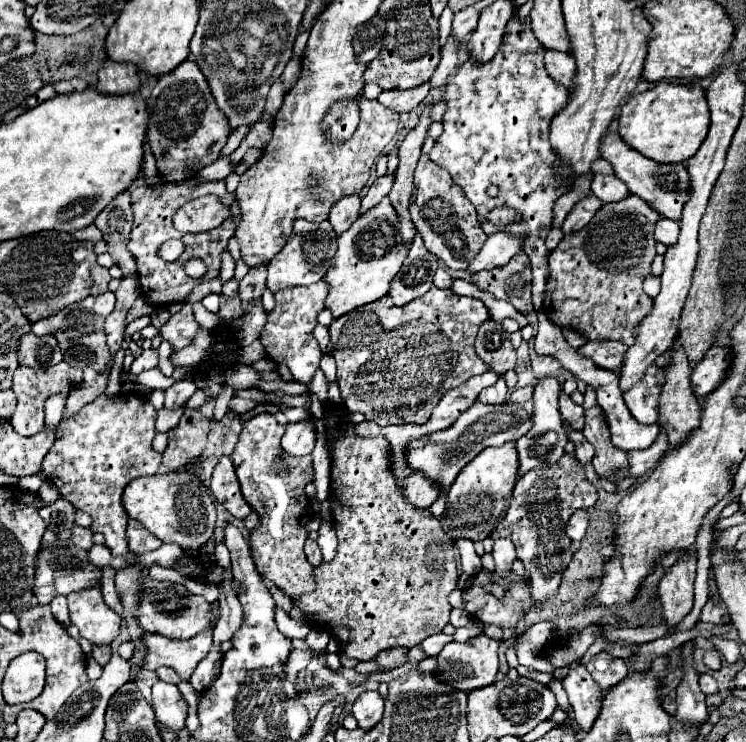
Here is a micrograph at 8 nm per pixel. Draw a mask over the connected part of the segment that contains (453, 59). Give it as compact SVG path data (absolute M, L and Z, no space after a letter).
M450 35L446 45L442 47L442 61L430 79L430 91L442 89L448 85L452 73L458 67L458 51L460 51L460 43L456 43L456 39L452 39L452 35Z

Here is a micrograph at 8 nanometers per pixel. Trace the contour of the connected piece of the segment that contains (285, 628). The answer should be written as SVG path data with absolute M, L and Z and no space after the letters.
M280 605L276 611L276 623L278 623L278 629L292 639L304 639L310 633L310 625L306 621L294 621Z

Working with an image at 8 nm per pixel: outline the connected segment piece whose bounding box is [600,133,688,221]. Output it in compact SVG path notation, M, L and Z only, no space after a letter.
M606 133L606 137L602 139L602 149L600 149L602 157L608 159L616 171L616 177L620 177L630 193L638 195L640 199L648 201L660 215L668 217L668 219L680 219L680 211L682 211L682 203L686 199L686 191L688 191L688 173L686 173L686 163L672 163L672 165L660 165L644 155L640 155L638 151L634 151L632 147L628 147L618 135L610 135Z

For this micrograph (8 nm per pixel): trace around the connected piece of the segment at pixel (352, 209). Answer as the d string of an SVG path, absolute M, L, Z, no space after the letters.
M346 195L344 199L338 199L332 205L328 221L332 223L332 227L338 235L344 233L354 223L354 219L358 217L358 209L360 209L360 197L358 195Z

